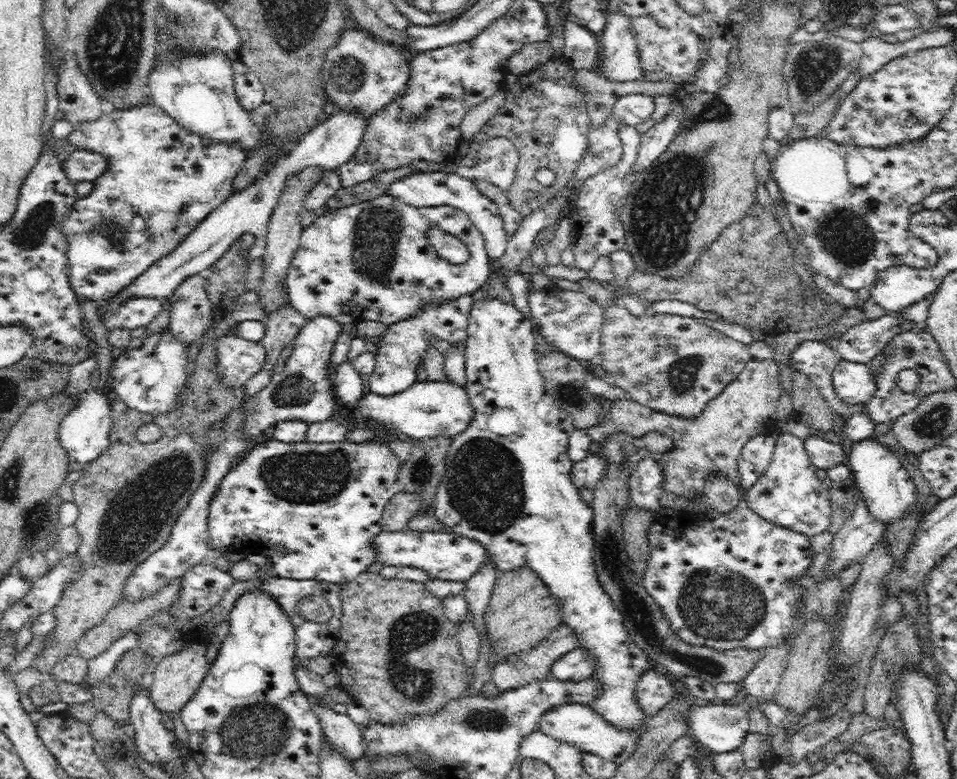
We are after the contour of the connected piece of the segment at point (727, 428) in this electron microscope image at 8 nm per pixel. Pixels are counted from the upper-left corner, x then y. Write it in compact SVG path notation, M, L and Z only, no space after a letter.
M753 358L736 380L706 404L699 418L684 419L649 409L631 399L616 400L609 403L609 411L600 424L585 432L595 443L604 442L617 433L626 433L639 439L652 431L670 436L674 440L673 449L656 455L664 473L663 487L672 494L695 498L704 490L707 478L714 473L722 473L739 485L738 457L743 446L756 436L779 432L780 423L776 413L782 391L779 376L780 370L773 358Z

